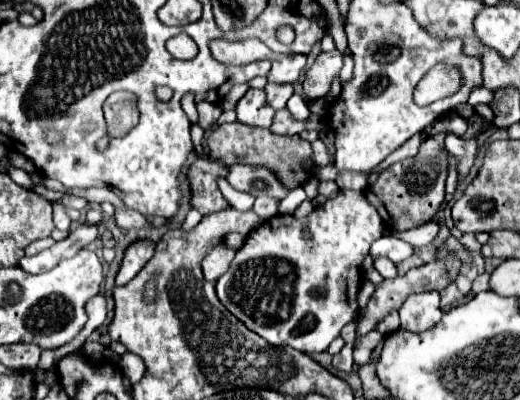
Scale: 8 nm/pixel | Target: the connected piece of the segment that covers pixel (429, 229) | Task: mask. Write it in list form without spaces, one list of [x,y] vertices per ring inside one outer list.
[[[428,222],[428,224],[422,224],[420,228],[416,228],[416,230],[408,230],[408,232],[392,232],[392,236],[402,238],[402,240],[410,242],[412,246],[420,248],[420,246],[430,244],[430,242],[438,236],[438,230],[440,230],[440,226],[438,226],[436,222]]]

